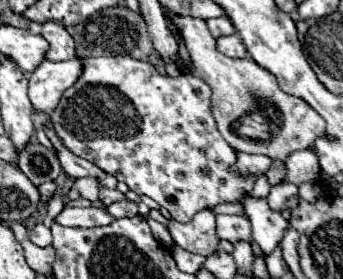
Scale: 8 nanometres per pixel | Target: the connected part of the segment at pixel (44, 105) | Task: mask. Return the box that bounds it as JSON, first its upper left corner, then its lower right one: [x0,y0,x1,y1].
[30,57,84,111]

